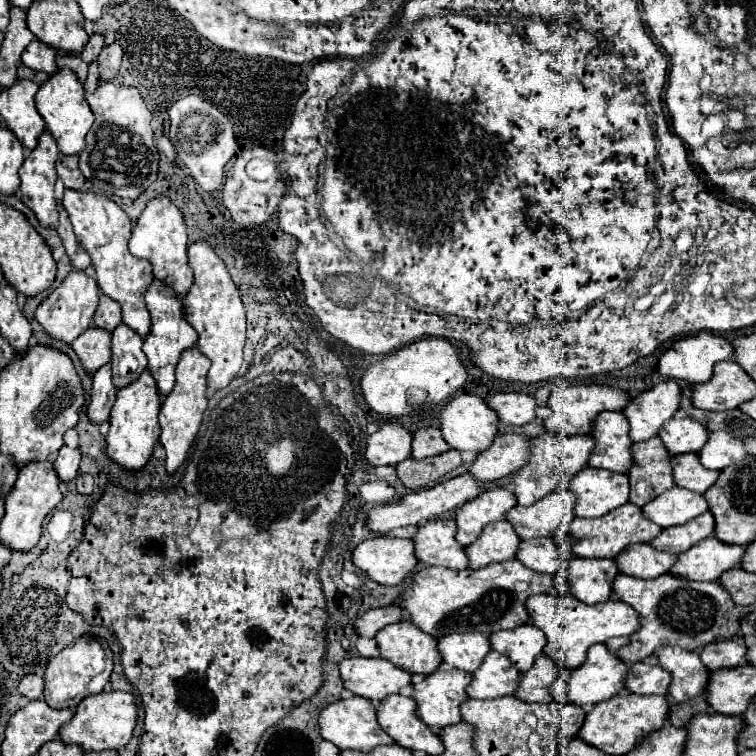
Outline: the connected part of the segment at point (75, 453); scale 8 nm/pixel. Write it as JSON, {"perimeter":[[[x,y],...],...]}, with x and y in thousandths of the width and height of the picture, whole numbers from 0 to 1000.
{"perimeter":[[[82,591],[77,597],[77,604],[71,610],[71,618],[74,618],[74,626],[79,628],[79,636],[93,636],[103,628],[103,615],[106,615],[106,594],[95,594],[95,591]]]}

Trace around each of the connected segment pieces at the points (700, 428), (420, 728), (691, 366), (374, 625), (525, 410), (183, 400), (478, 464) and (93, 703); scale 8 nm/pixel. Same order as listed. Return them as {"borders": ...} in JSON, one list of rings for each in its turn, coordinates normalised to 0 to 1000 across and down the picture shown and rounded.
{"borders":[[[[892,552],[873,567],[873,581],[889,602],[923,599],[937,583],[937,567],[913,552]]],[[[516,919],[500,933],[500,954],[505,964],[524,978],[526,985],[542,993],[558,993],[563,999],[582,999],[587,996],[587,983],[582,972],[577,972],[550,943],[550,927]]],[[[921,440],[894,451],[870,478],[870,493],[910,507],[931,507],[944,496],[944,483],[971,472],[971,459],[952,443]]],[[[513,800],[513,803],[503,803],[503,806],[489,806],[484,808],[471,824],[471,835],[481,843],[495,843],[505,829],[516,827],[516,824],[526,824],[534,816],[534,806],[529,800]]],[[[659,520],[646,528],[648,538],[659,544],[664,560],[675,562],[696,562],[709,554],[709,528],[696,520]]],[[[259,456],[251,459],[249,464],[243,464],[243,470],[235,478],[233,509],[230,509],[228,520],[217,528],[214,541],[212,541],[212,565],[214,565],[212,586],[220,594],[220,620],[222,620],[222,626],[230,626],[238,618],[238,612],[243,610],[243,604],[246,604],[246,599],[249,599],[249,594],[251,594],[251,589],[254,589],[254,583],[262,573],[262,565],[267,560],[267,546],[275,538],[272,496],[275,496],[278,483],[280,483],[278,475],[270,467],[265,470],[265,462]]],[[[667,573],[653,581],[646,597],[630,604],[630,610],[622,618],[622,626],[638,639],[648,639],[688,623],[688,618],[698,612],[701,581],[690,573]]],[[[135,914],[130,919],[116,919],[101,935],[101,943],[98,943],[95,954],[90,954],[79,964],[79,978],[85,983],[101,983],[111,993],[159,991],[175,975],[175,967],[180,962],[180,946],[183,946],[183,935],[180,935],[180,925],[177,925],[175,917],[164,917],[164,914]]]]}

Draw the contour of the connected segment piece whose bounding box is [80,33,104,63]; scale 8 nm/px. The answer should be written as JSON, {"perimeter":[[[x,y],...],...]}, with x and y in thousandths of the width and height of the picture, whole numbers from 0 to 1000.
{"perimeter":[[[124,44],[124,46],[119,46],[119,52],[116,52],[116,57],[111,60],[111,65],[108,65],[106,73],[108,73],[116,83],[122,83],[122,81],[130,75],[130,70],[135,67],[135,62],[138,62],[138,49],[130,46],[130,44]]]}

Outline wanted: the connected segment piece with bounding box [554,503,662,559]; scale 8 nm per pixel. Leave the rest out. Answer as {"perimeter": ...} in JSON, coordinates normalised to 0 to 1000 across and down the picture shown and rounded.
{"perimeter":[[[828,665],[807,679],[802,679],[799,684],[788,684],[788,687],[772,687],[772,684],[762,684],[751,697],[743,697],[743,702],[738,702],[733,710],[735,716],[743,716],[749,708],[762,710],[762,721],[757,724],[762,737],[783,737],[783,739],[796,739],[796,737],[817,737],[825,726],[831,726],[833,721],[841,718],[860,718],[862,713],[868,713],[868,708],[876,705],[876,697],[870,697],[868,692],[862,692],[847,671],[841,671],[839,665]]]}

